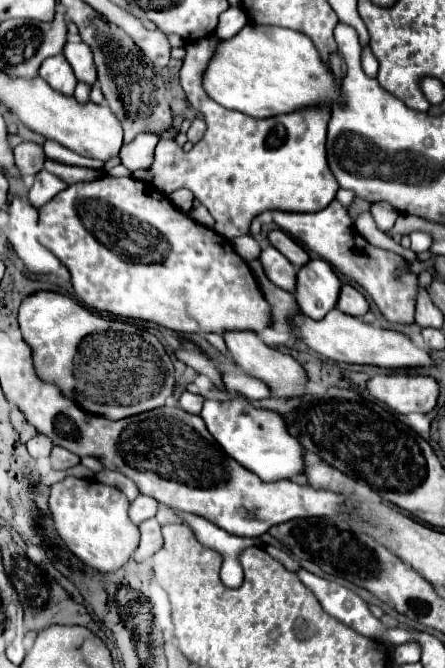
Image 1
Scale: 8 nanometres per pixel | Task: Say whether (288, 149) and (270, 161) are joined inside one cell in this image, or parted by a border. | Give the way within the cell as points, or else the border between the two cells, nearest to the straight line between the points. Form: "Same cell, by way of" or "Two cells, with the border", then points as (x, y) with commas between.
Same cell, by way of (279, 158)

